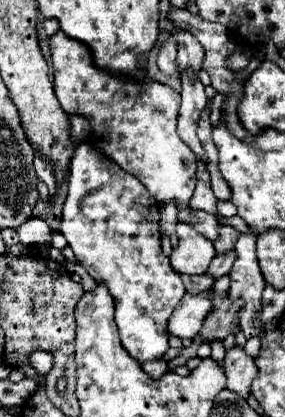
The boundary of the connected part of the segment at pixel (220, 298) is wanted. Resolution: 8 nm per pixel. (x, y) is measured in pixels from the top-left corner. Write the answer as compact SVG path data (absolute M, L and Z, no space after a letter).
M216 290L210 292L212 300L212 312L206 316L202 330L198 332L200 340L206 344L212 342L224 342L226 336L240 332L240 318L238 310L242 306L240 300L232 300L226 294L218 294Z

